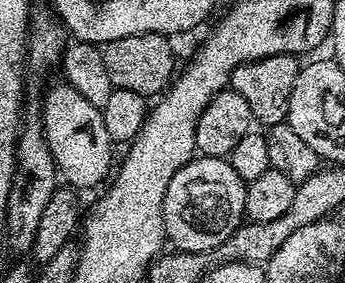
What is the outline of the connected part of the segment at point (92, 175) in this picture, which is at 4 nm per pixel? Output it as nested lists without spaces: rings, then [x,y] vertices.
[[[66,82],[58,83],[43,96],[43,112],[41,111],[43,137],[46,138],[55,159],[58,175],[62,179],[64,176],[67,179],[64,181],[70,187],[76,190],[95,188],[103,179],[106,181],[112,175],[113,141],[109,138],[109,130],[105,130],[100,108],[93,106],[93,102],[88,102],[82,94],[77,94],[73,86],[69,86]]]

